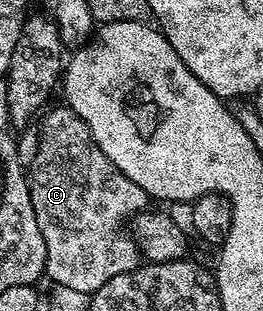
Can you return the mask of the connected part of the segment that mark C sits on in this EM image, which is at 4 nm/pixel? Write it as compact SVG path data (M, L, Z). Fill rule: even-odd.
M59 105L39 120L40 144L37 156L30 170L30 197L34 205L34 217L38 217L38 229L42 229L42 241L46 241L47 278L57 287L67 285L69 289L79 289L81 293L91 295L102 289L106 281L122 273L130 273L141 266L142 256L135 238L123 231L124 222L131 220L149 206L150 197L126 173L122 173L98 149L86 121L78 117L66 105Z

